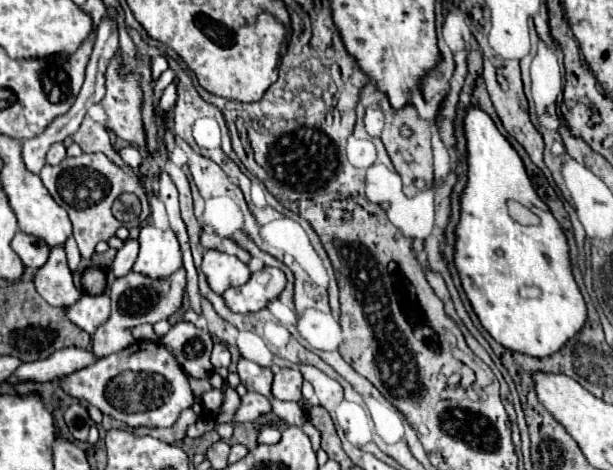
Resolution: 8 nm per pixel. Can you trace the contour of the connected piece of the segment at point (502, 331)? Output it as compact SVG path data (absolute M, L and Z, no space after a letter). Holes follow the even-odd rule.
M470 108L464 120L464 130L468 140L468 186L462 194L460 224L456 228L456 266L464 292L472 302L480 324L498 344L526 356L548 358L556 354L556 350L562 350L568 344L568 338L574 338L580 330L584 330L584 322L588 318L584 296L580 294L580 288L572 274L566 234L546 202L542 202L536 194L522 158L512 148L512 144L498 132L492 118L480 108ZM508 200L516 200L534 210L540 216L542 224L522 226L512 220L506 210Z

